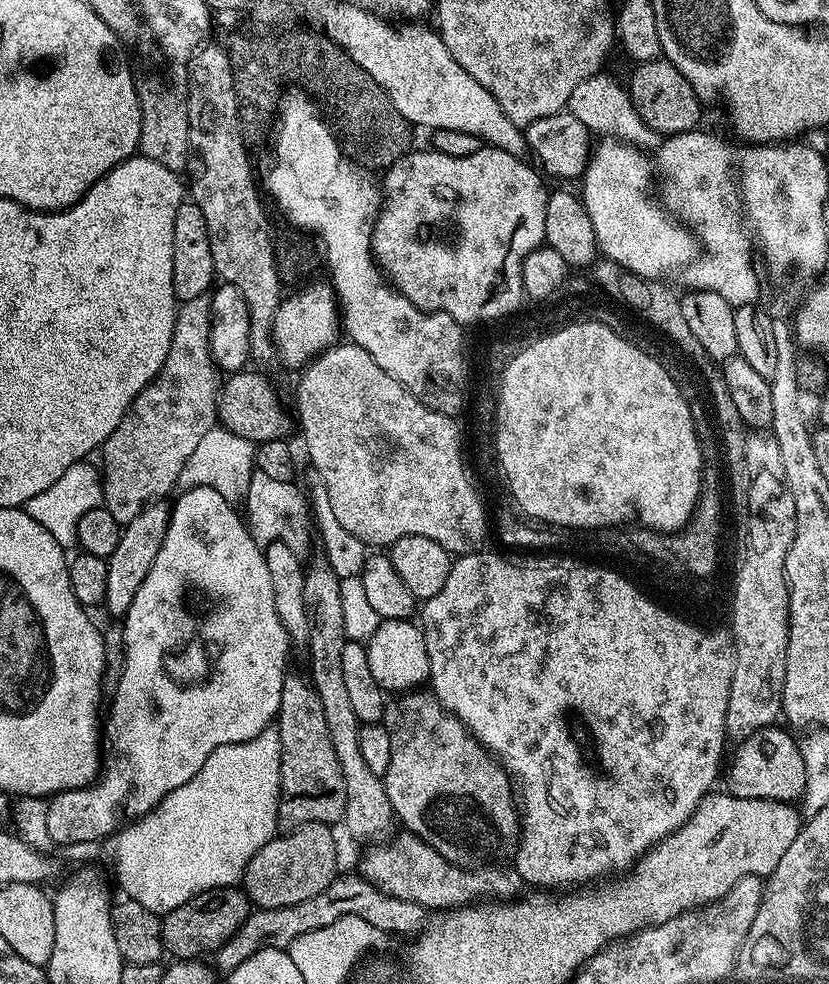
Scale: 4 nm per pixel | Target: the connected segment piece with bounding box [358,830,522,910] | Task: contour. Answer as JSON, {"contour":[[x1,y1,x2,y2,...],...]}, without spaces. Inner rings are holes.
{"contour":[[401,831,401,836,396,836,393,840,385,839,383,842,373,843,364,852,364,857,360,860,359,875,365,876,378,890,390,894,394,898,402,898,406,902,414,902,422,905,426,910,451,910,454,908,463,908,470,904,487,901,489,898,512,898,519,888,522,888,522,881,517,872,508,870,508,872,480,872,484,870,469,870,459,868,457,864,451,864,438,850,434,850,425,840,419,840,411,832]]}

